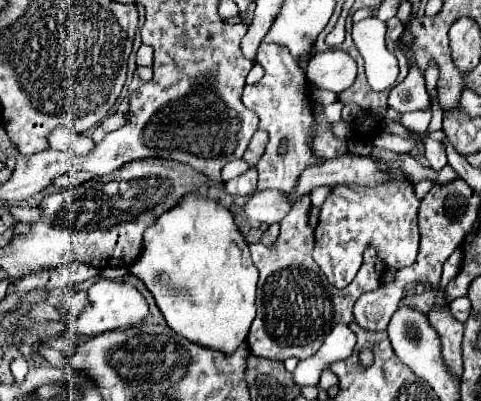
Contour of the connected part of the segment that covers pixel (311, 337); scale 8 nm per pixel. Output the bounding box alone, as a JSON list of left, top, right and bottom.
[248,194,386,360]

